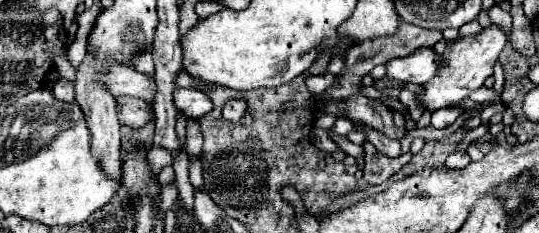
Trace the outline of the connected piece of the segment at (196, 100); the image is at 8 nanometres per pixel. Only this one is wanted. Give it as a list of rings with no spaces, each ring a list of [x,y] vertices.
[[[177,88],[173,102],[179,110],[185,112],[187,118],[201,118],[213,110],[213,102],[209,100],[209,96],[193,88]]]

